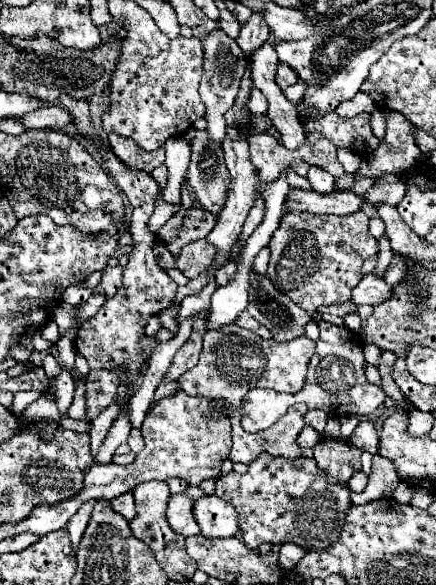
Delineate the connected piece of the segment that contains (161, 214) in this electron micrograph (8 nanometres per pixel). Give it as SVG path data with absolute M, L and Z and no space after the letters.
M159 194L157 196L157 204L155 204L155 212L151 214L151 222L149 222L149 226L151 226L151 232L157 232L175 212L179 212L181 210L181 206L175 206L175 204L167 204L165 200L163 200L163 196Z

